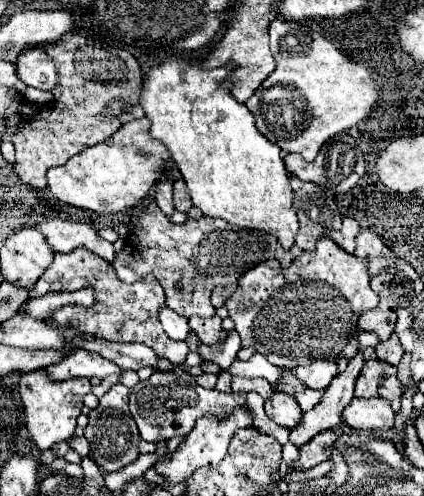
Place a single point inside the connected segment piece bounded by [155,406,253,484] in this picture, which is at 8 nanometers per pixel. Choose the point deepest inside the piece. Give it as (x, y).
(206, 445)

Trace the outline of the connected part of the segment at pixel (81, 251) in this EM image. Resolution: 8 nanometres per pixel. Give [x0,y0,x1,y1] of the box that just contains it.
[31,248,189,364]

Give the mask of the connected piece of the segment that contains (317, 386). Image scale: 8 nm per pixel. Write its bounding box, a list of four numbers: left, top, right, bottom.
[293,360,337,390]

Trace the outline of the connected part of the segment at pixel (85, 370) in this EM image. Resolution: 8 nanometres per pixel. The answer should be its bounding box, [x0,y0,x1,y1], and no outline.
[47,348,121,380]

